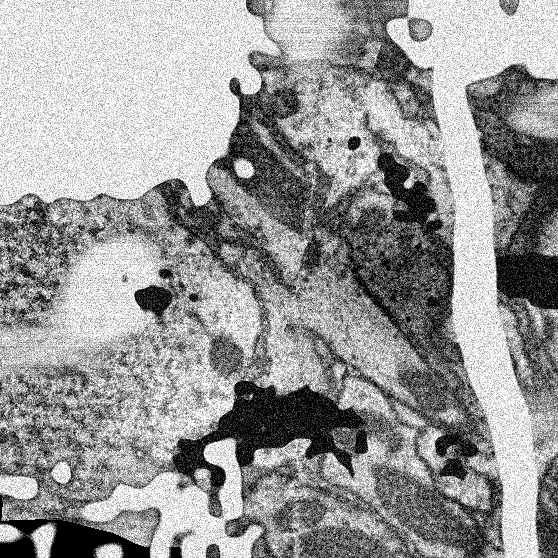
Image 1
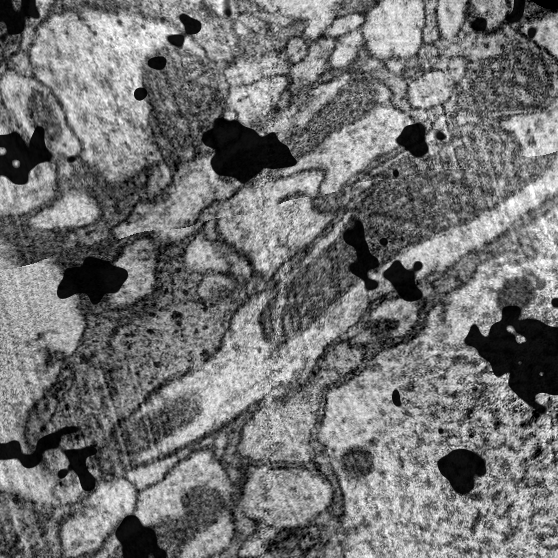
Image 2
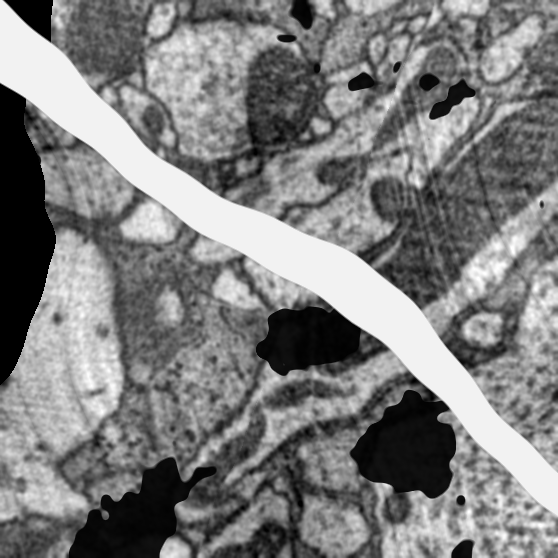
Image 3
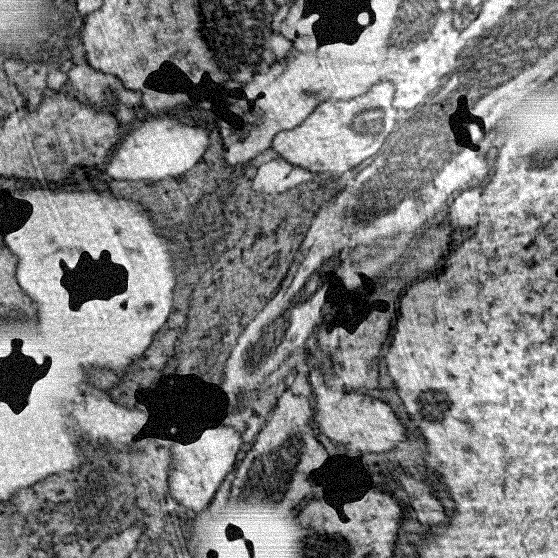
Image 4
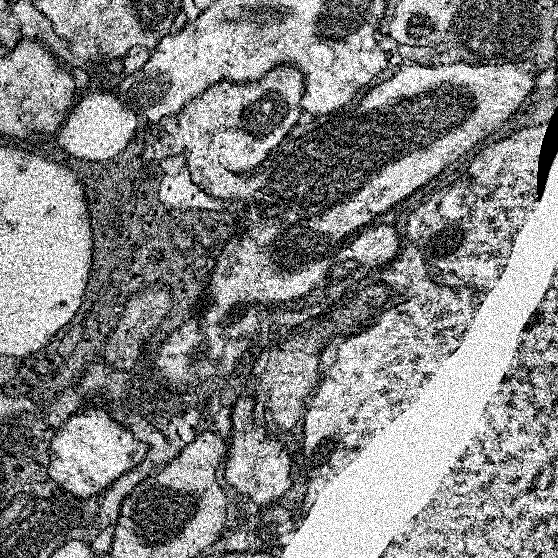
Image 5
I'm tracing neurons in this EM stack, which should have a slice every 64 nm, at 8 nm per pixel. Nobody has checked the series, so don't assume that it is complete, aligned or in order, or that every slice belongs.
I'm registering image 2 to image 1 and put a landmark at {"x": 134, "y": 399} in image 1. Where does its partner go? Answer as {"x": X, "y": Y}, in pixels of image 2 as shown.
{"x": 437, "y": 511}

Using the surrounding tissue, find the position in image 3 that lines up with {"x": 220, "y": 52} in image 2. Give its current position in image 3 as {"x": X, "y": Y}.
{"x": 317, "y": 52}

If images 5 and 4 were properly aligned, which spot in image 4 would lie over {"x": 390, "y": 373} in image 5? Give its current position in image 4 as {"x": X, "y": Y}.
{"x": 474, "y": 322}

